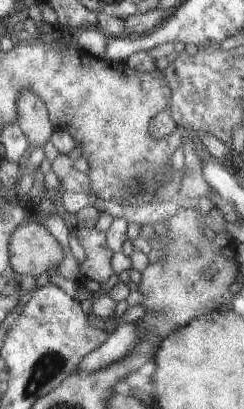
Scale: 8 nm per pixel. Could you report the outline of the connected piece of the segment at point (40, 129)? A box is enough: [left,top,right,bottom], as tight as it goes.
[16,88,53,149]

